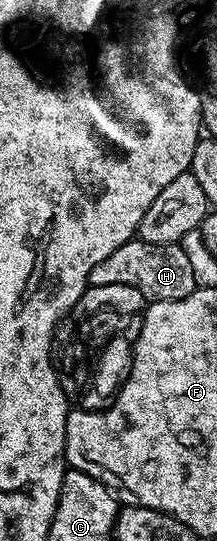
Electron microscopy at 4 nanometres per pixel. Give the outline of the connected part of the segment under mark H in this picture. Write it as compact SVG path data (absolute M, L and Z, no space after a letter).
M138 239L126 241L109 259L101 259L93 271L89 271L87 284L90 287L109 287L109 283L121 283L125 287L137 287L148 302L172 301L185 299L196 289L193 279L193 266L185 256L182 244L162 245L161 243L145 243Z

